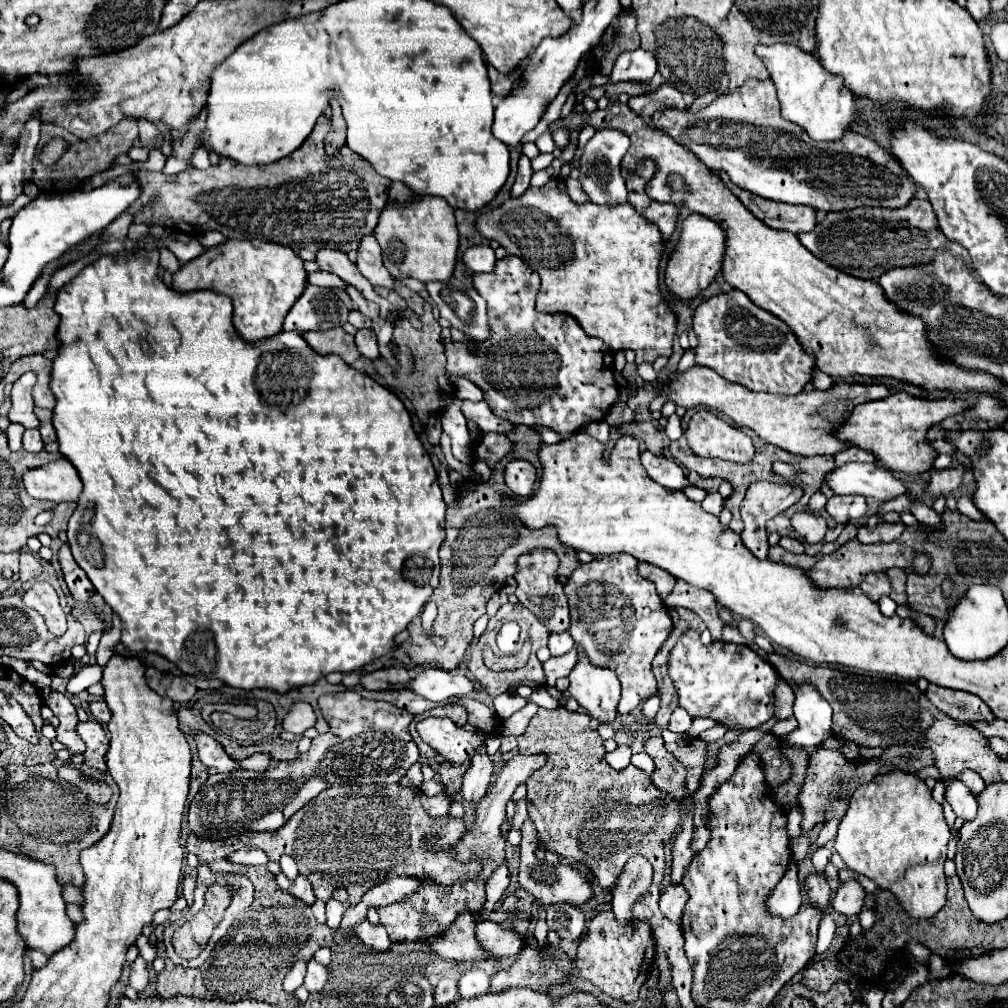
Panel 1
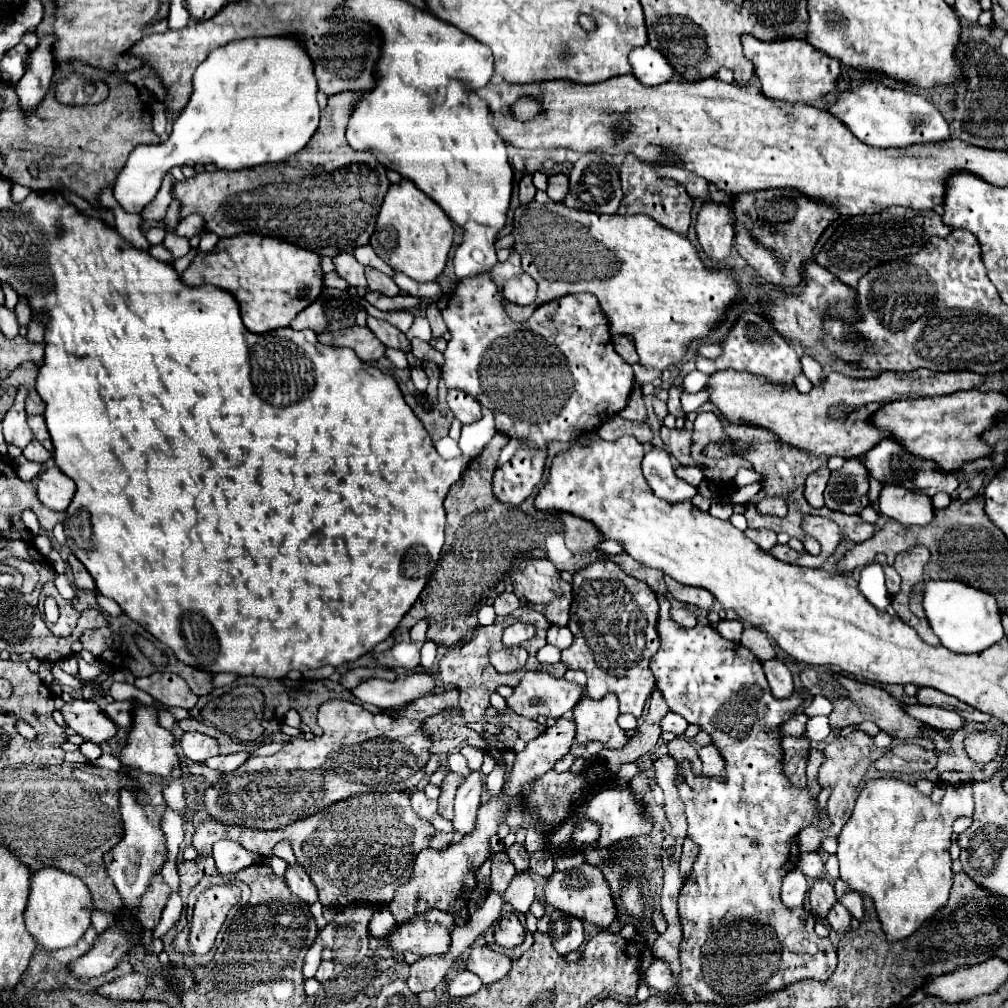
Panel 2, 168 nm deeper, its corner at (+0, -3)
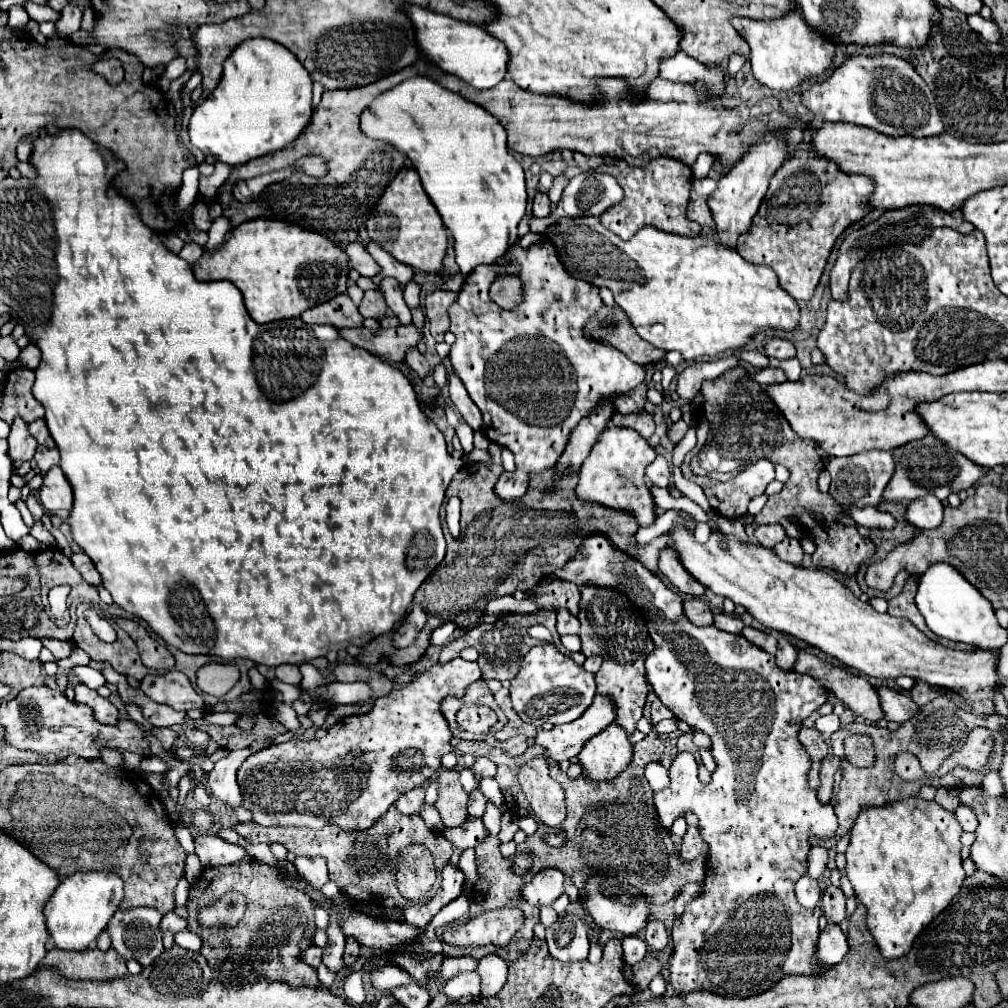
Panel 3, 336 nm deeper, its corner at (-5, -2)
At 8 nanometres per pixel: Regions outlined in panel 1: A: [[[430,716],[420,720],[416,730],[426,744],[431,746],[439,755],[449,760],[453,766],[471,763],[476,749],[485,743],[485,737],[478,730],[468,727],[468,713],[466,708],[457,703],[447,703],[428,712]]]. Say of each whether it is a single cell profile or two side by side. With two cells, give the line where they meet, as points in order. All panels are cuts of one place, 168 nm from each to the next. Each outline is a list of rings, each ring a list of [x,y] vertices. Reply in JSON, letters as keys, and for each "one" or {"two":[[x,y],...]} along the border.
{"A":{"two":[[430,716],[448,717],[457,725],[467,727]]}}

